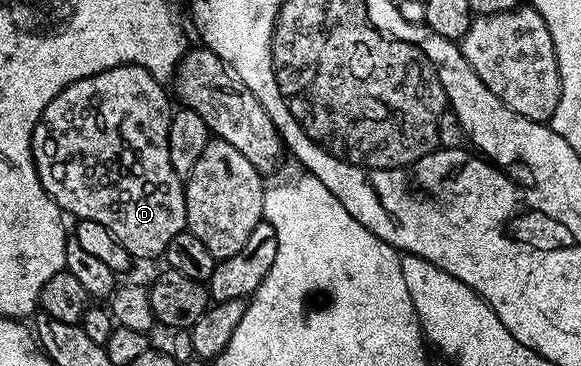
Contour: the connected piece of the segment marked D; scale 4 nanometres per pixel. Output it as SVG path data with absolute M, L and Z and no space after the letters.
M116 64L112 68L104 68L100 72L95 72L93 76L83 76L81 80L76 80L72 84L67 84L65 88L52 99L42 110L40 121L34 126L32 135L32 157L36 167L36 177L42 182L46 194L58 205L60 211L76 220L89 220L98 222L126 246L126 250L137 261L152 260L163 257L166 246L170 246L170 238L174 234L185 231L186 228L186 202L184 201L184 186L182 177L170 166L170 150L168 149L168 131L172 121L173 105L168 105L168 96L164 93L165 85L156 77L151 76L145 68L137 64Z

